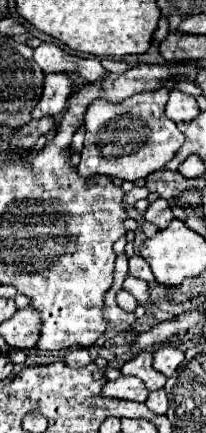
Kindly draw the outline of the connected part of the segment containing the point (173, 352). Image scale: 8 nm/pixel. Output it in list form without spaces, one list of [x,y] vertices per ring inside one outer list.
[[[163,346],[159,350],[153,352],[153,366],[163,372],[165,376],[171,376],[177,366],[183,362],[183,352],[179,348],[173,348],[173,346]]]

